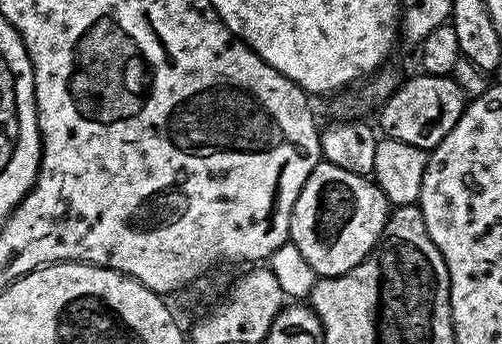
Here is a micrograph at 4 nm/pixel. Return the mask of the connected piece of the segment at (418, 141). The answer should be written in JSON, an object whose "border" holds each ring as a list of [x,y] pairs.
{"border":[[[419,74],[403,81],[393,96],[379,105],[381,137],[397,140],[408,150],[431,150],[454,130],[458,118],[466,107],[464,91],[451,76],[429,76]]]}

